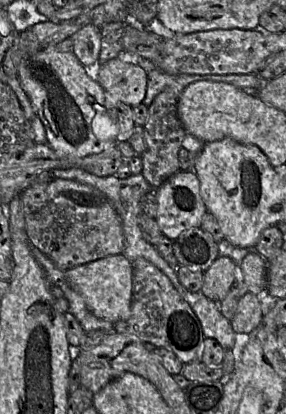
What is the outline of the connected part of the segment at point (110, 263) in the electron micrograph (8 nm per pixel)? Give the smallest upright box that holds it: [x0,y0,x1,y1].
[65,255,133,324]

